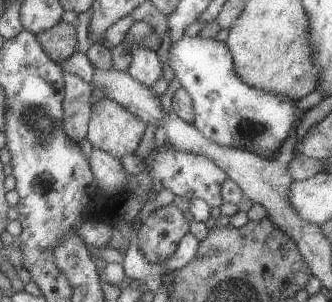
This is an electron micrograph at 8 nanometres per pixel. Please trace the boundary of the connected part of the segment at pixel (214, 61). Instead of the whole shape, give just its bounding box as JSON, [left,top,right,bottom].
[168,35,304,159]

